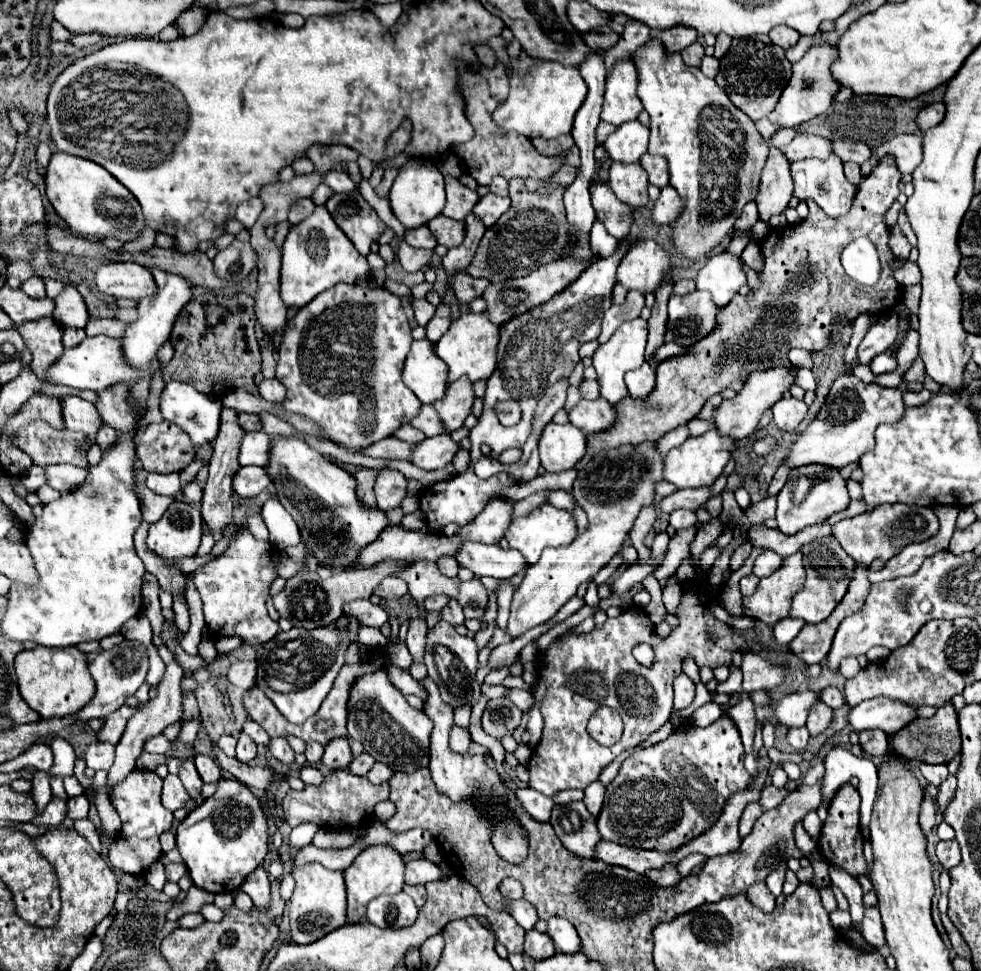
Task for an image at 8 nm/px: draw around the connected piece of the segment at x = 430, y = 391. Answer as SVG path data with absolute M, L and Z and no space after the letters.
M427 338L413 340L411 352L405 360L403 382L423 404L433 404L433 400L441 400L441 396L445 396L447 364L433 354Z

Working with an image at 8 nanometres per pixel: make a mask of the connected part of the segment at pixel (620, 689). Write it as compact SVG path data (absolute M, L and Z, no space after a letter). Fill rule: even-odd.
M697 578L697 580L687 580L681 582L683 588L683 596L677 608L677 618L679 618L679 626L671 630L669 636L661 638L655 632L653 622L647 618L645 610L623 610L617 618L609 618L605 622L605 626L601 630L591 630L589 634L581 634L581 636L563 636L557 638L547 650L543 650L541 656L541 670L539 676L547 682L547 694L543 698L541 704L541 714L545 720L543 726L543 738L541 742L535 746L533 756L529 760L529 786L543 792L545 796L553 796L559 790L569 790L569 788L587 788L591 782L595 782L601 774L601 768L605 768L615 756L619 756L621 752L625 752L627 748L637 746L639 742L643 742L651 732L659 730L671 714L671 706L673 706L673 680L681 674L681 664L685 658L693 658L695 664L699 668L707 666L707 668L717 668L717 666L731 666L733 660L733 652L749 652L751 644L747 642L747 638L739 632L735 632L731 626L715 626L719 624L719 620L711 614L711 610L701 610L701 596L707 594L705 598L709 600L711 596L719 594L723 588L721 586L713 586L709 580L705 578ZM707 632L717 634L717 642L709 642ZM637 644L649 644L655 650L655 658L651 666L639 666L639 662L633 658L633 648ZM599 706L611 706L615 708L625 724L625 732L615 746L604 747L599 746L595 740L591 740L589 732L587 732L587 720L589 716L599 708Z

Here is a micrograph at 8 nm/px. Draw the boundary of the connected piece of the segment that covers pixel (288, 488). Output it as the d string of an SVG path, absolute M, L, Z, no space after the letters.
M291 436L273 440L267 472L273 478L279 502L297 522L309 554L315 556L321 566L337 572L351 570L361 548L377 540L377 536L391 526L385 510L361 504L359 496L355 494L357 482L349 472L325 460L317 450L309 448L299 438Z

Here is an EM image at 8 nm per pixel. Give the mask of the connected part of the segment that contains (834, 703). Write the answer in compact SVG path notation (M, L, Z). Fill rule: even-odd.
M829 686L829 688L825 688L825 690L821 690L821 694L819 694L819 698L821 698L821 702L825 702L829 708L841 708L843 704L845 704L845 698L843 698L843 694L837 690L837 688L833 688L833 686Z

